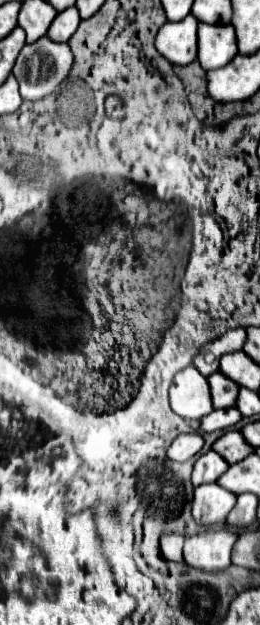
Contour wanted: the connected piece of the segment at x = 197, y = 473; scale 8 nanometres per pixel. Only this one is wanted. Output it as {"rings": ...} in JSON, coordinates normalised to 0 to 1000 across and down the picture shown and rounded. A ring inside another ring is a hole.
{"rings":[[[808,720],[754,736],[754,746],[738,755],[738,771],[746,771],[746,778],[792,774],[792,771],[831,771],[869,752],[877,752],[877,739],[838,723]]]}

